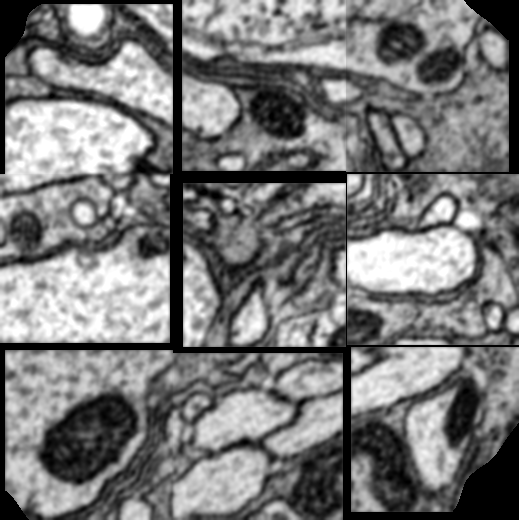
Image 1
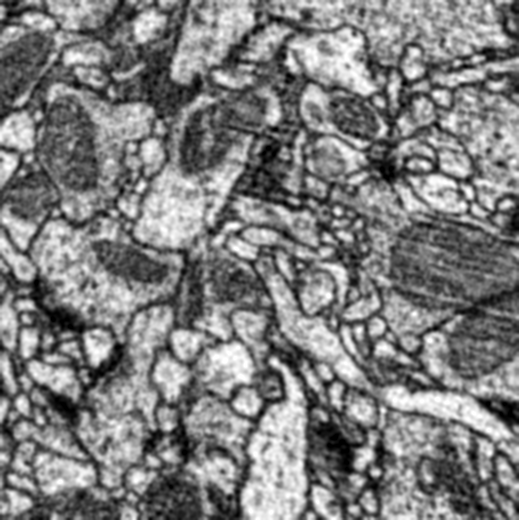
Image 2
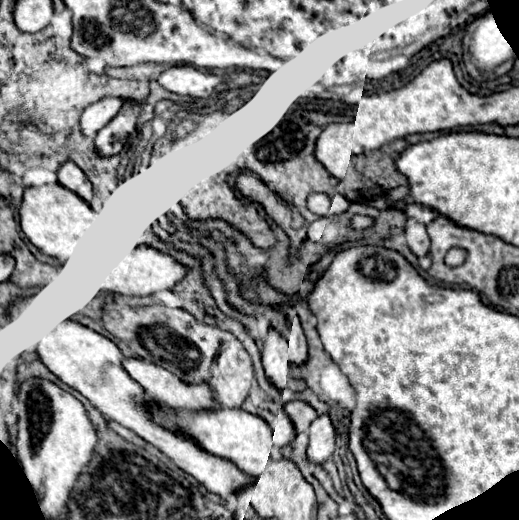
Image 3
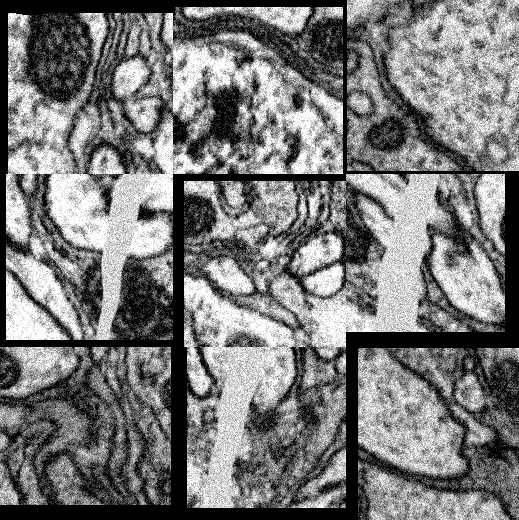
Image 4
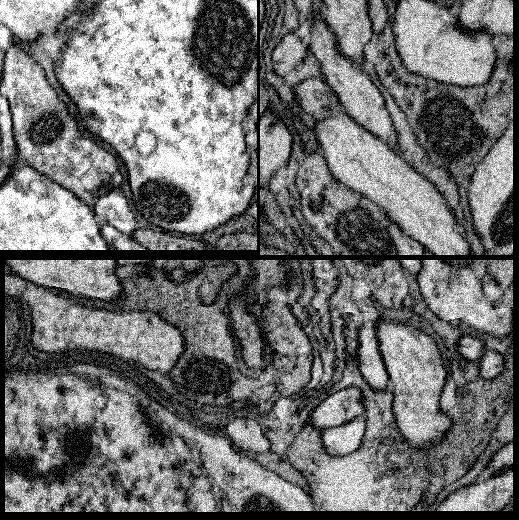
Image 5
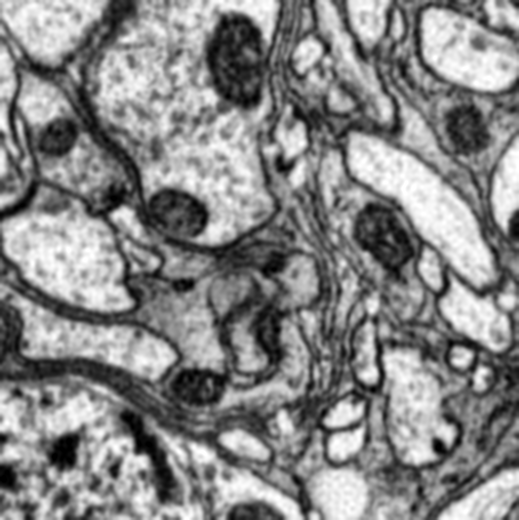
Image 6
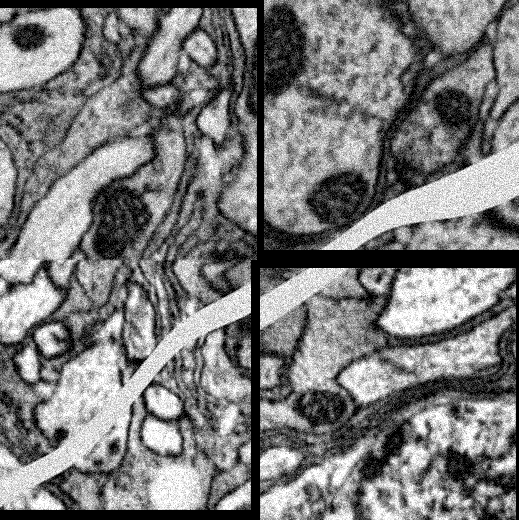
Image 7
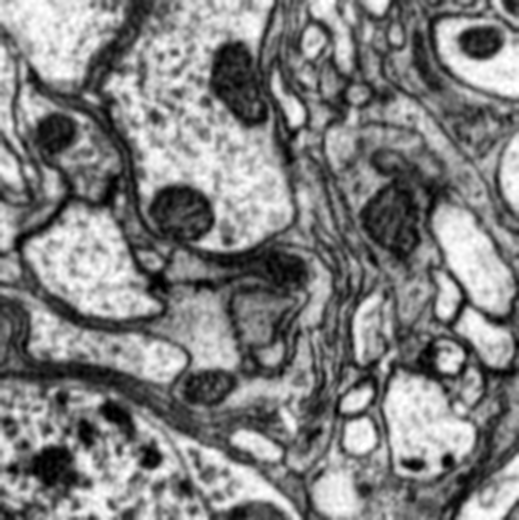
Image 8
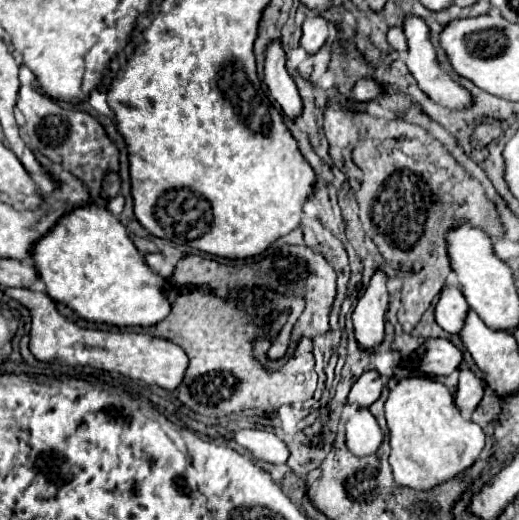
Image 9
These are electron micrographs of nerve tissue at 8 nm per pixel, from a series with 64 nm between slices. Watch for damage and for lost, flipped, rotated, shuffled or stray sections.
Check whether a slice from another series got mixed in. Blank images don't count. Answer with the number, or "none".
2

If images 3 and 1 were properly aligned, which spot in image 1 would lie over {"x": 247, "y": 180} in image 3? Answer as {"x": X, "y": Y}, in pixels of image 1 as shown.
{"x": 306, "y": 158}

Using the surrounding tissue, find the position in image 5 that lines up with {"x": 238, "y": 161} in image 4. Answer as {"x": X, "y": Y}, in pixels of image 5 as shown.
{"x": 94, "y": 495}

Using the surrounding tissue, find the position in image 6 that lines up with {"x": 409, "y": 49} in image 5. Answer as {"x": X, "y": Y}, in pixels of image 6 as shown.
{"x": 425, "y": 55}

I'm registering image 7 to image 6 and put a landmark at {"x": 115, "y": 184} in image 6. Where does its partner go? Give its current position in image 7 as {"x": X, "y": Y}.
{"x": 399, "y": 162}

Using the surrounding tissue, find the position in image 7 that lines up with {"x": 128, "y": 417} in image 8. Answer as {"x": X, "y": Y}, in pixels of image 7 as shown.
{"x": 393, "y": 434}

